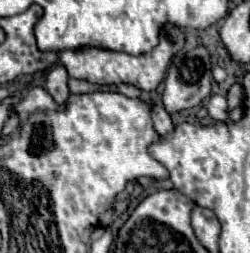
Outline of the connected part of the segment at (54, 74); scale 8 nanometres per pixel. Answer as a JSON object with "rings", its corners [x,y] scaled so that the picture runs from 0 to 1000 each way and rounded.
{"rings":[[[224,261],[192,300],[184,300],[184,332],[176,332],[176,348],[192,356],[192,372],[224,395],[224,411],[256,411],[264,403],[264,387],[280,379],[280,364],[272,364],[272,292],[264,292],[264,269],[248,269],[248,261]]]}

